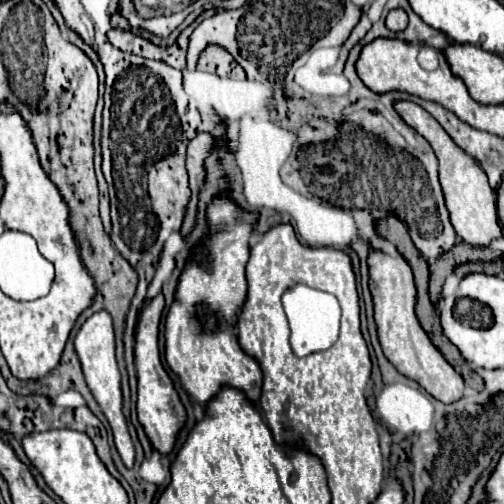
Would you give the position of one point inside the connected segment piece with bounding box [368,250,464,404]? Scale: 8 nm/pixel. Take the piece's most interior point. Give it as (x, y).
(405, 344)

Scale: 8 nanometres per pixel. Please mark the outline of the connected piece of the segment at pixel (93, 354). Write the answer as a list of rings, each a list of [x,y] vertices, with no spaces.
[[[100,310],[100,312],[92,314],[82,324],[82,328],[78,330],[78,334],[74,338],[74,346],[76,346],[78,358],[82,362],[82,370],[84,370],[84,376],[86,376],[86,384],[88,384],[90,392],[94,394],[96,402],[100,404],[106,420],[110,422],[116,450],[118,450],[124,466],[126,468],[132,468],[134,466],[134,444],[132,444],[132,438],[130,438],[130,432],[128,432],[128,424],[126,424],[126,418],[124,418],[124,412],[122,412],[120,370],[116,366],[116,356],[114,356],[116,344],[114,344],[114,328],[112,328],[110,314],[106,310]]]

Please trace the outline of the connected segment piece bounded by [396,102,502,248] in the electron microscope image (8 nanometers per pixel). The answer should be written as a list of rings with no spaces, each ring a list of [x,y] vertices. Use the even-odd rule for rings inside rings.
[[[398,102],[396,110],[400,112],[402,120],[412,126],[416,132],[420,132],[430,146],[434,148],[438,160],[440,160],[440,184],[444,190],[444,198],[450,210],[450,218],[454,224],[456,234],[468,244],[476,248],[486,248],[490,246],[492,240],[502,238],[502,228],[498,224],[498,214],[496,214],[496,196],[488,184],[484,168],[478,164],[476,158],[468,156],[462,148],[454,144],[454,140],[448,136],[448,132],[438,124],[434,116],[430,116],[424,108],[416,106],[414,102]]]

